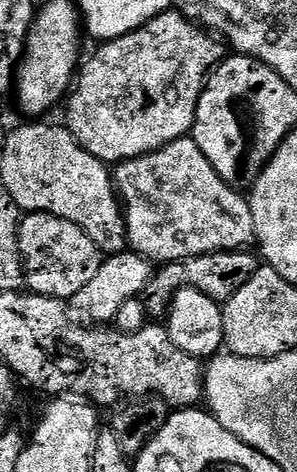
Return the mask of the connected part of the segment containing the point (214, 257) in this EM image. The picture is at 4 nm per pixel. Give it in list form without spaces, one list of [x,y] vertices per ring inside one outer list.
[[[249,250],[212,252],[195,258],[177,260],[174,264],[160,265],[154,271],[151,282],[147,282],[143,293],[145,309],[150,321],[164,321],[169,307],[172,306],[172,300],[175,298],[176,292],[184,288],[198,288],[207,298],[211,298],[214,302],[226,302],[232,298],[243,286],[247,285],[247,282],[255,276],[258,270],[258,257],[254,253],[253,257],[251,253],[252,251]]]

